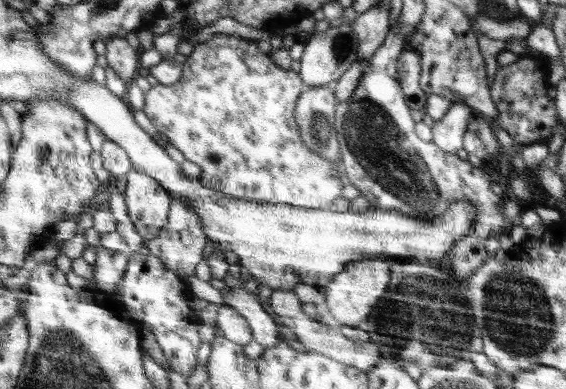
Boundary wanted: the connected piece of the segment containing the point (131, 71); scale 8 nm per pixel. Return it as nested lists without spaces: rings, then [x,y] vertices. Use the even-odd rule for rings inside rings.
[[[112,36],[105,43],[104,57],[108,66],[124,82],[134,81],[139,70],[140,51],[136,51],[123,36]]]

